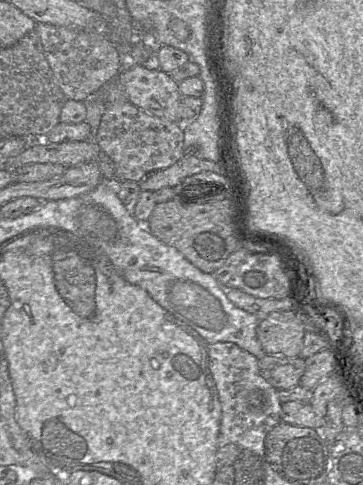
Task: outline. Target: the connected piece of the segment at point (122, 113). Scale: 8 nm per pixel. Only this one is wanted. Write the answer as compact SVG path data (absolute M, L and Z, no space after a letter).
M130 101L109 104L102 116L97 144L115 163L120 181L141 181L152 171L167 168L184 156L184 127L149 114Z

